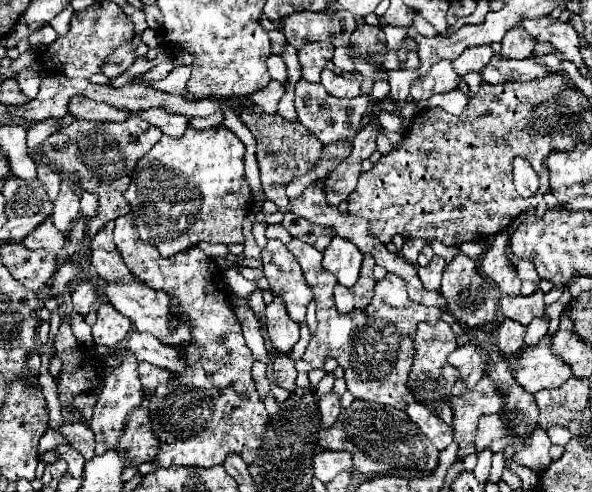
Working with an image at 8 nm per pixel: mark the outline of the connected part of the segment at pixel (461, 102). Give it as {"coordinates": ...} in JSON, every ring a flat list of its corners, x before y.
{"coordinates":[[456,88,446,94,438,94,424,102,418,102,418,108,422,108,422,110,424,108,442,108,442,110,448,110,450,114,460,114,466,108,466,104,468,104,468,96]]}

